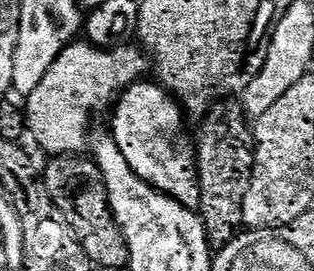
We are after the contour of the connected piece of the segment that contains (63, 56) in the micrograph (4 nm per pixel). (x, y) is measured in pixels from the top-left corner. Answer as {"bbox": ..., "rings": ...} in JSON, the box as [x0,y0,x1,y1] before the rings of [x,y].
{"bbox":[25,41,149,156],"rings":[[[72,41],[64,47],[63,52],[57,57],[33,93],[26,96],[25,114],[30,134],[35,134],[39,147],[48,151],[48,156],[79,155],[87,147],[87,138],[91,135],[91,118],[98,111],[103,111],[112,106],[124,91],[128,91],[133,84],[140,82],[143,75],[149,71],[149,55],[142,46],[129,47],[130,45],[114,46],[110,49],[97,47],[88,41]]]}

